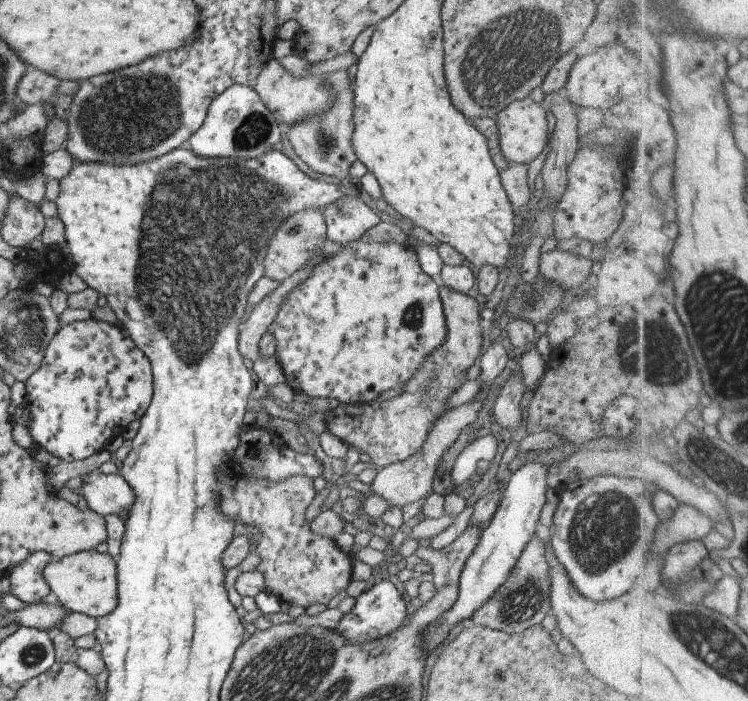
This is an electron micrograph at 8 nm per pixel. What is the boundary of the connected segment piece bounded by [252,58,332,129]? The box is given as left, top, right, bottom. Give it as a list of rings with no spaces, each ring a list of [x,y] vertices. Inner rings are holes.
[[[271,58],[271,60],[267,61],[264,68],[261,69],[252,88],[261,99],[261,102],[264,102],[267,110],[274,116],[277,124],[283,129],[295,121],[300,121],[303,117],[324,113],[324,110],[332,101],[332,95],[322,88],[322,84],[319,84],[319,82],[323,82],[323,77],[324,75],[322,74],[295,78],[279,62]]]

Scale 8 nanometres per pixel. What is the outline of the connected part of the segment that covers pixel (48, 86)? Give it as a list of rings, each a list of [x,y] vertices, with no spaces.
[[[25,65],[23,74],[16,80],[14,95],[17,100],[29,106],[36,102],[45,102],[43,110],[51,107],[56,98],[51,98],[60,79],[53,78],[40,70],[34,69],[31,65]]]

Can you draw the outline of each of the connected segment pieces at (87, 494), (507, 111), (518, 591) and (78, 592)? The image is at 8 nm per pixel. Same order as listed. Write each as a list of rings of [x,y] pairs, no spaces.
[[[97,470],[83,475],[79,489],[71,492],[71,496],[83,497],[87,508],[102,517],[113,513],[117,515],[121,508],[128,512],[134,499],[132,488],[121,475],[104,475]]]
[[[528,96],[508,102],[492,121],[496,126],[498,145],[508,162],[528,164],[543,150],[549,138],[546,109]]]
[[[533,534],[532,537],[527,541],[527,544],[525,544],[525,546],[523,547],[523,550],[521,550],[521,552],[519,553],[519,556],[515,561],[514,567],[511,569],[509,576],[504,580],[504,583],[491,595],[491,598],[488,598],[485,601],[485,604],[482,604],[481,608],[478,608],[470,616],[470,619],[473,621],[473,624],[477,626],[487,627],[490,629],[496,628],[497,630],[500,630],[501,632],[510,635],[519,634],[520,632],[523,632],[525,629],[528,629],[530,626],[539,625],[539,622],[541,622],[541,620],[543,620],[543,618],[545,618],[545,616],[547,616],[550,613],[550,599],[548,598],[548,577],[546,576],[546,572],[549,566],[549,562],[547,562],[547,559],[551,559],[552,555],[550,553],[550,557],[548,557],[547,552],[551,552],[548,541],[544,542],[542,539],[537,537],[536,534]]]
[[[91,549],[77,551],[58,559],[51,558],[43,567],[42,577],[51,594],[55,594],[58,604],[72,613],[100,617],[110,613],[116,605],[116,562],[107,552],[99,553]]]

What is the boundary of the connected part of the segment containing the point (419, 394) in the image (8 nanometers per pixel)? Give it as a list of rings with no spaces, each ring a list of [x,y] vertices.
[[[438,284],[438,295],[446,326],[443,344],[401,386],[404,392],[390,400],[377,399],[360,405],[339,403],[324,418],[326,430],[347,443],[348,447],[355,446],[359,453],[366,452],[370,456],[370,464],[376,470],[387,465],[396,466],[395,462],[404,461],[421,448],[430,424],[448,409],[445,399],[465,381],[465,370],[475,364],[481,354],[484,323],[480,319],[480,309],[475,299],[443,284]]]

